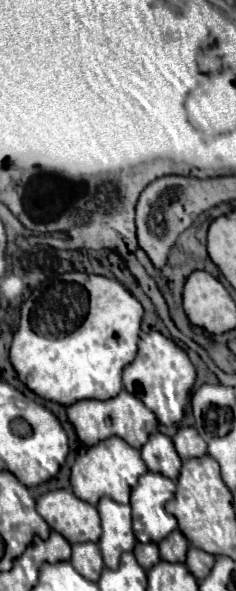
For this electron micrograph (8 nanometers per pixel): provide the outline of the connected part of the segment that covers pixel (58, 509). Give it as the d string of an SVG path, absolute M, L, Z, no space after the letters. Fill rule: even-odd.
M52 490L38 498L36 510L52 530L62 534L70 544L98 542L102 536L96 506L80 500L74 492Z

